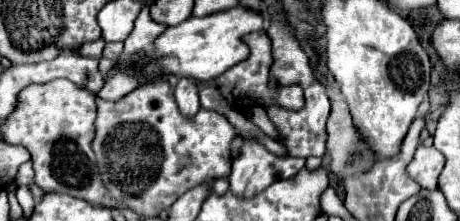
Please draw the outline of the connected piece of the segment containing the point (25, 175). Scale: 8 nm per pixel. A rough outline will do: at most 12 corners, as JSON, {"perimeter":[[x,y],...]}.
{"perimeter":[[32,161],[22,164],[16,176],[17,185],[31,185],[35,173]]}

